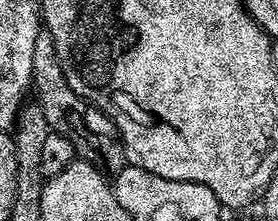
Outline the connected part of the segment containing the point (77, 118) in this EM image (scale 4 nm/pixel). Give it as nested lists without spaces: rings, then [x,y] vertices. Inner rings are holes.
[[[47,29],[41,30],[35,37],[35,50],[31,57],[31,73],[33,82],[31,84],[32,94],[35,101],[43,109],[43,117],[47,117],[47,125],[50,131],[57,131],[77,151],[77,158],[95,165],[101,174],[106,177],[118,175],[127,166],[125,157],[125,146],[121,144],[120,138],[109,135],[96,135],[87,124],[84,123],[84,111],[87,110],[86,104],[67,85],[67,77],[63,77],[63,65],[59,61],[59,53],[55,49],[55,37]]]

